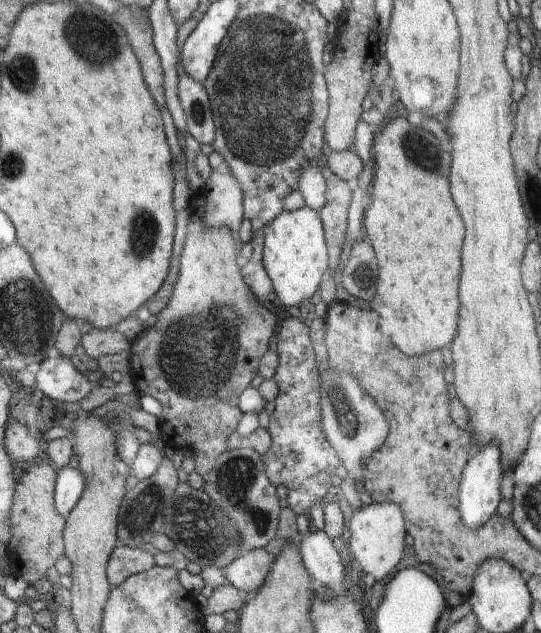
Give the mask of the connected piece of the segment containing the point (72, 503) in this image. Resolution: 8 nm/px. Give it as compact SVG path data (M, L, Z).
M79 467L57 469L53 496L57 515L66 519L71 516L71 513L79 506L84 483L84 475L80 472Z

